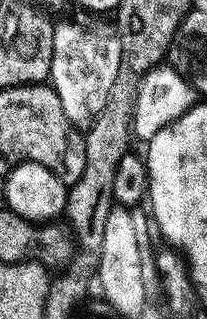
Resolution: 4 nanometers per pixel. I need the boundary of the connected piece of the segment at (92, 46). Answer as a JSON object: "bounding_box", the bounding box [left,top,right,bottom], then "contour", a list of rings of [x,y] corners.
{"bounding_box":[49,20,122,126],"contour":[[[74,20],[55,23],[54,45],[52,46],[52,70],[49,83],[64,106],[71,124],[89,126],[104,110],[112,82],[120,70],[122,37],[119,29],[110,24],[77,24]]]}

